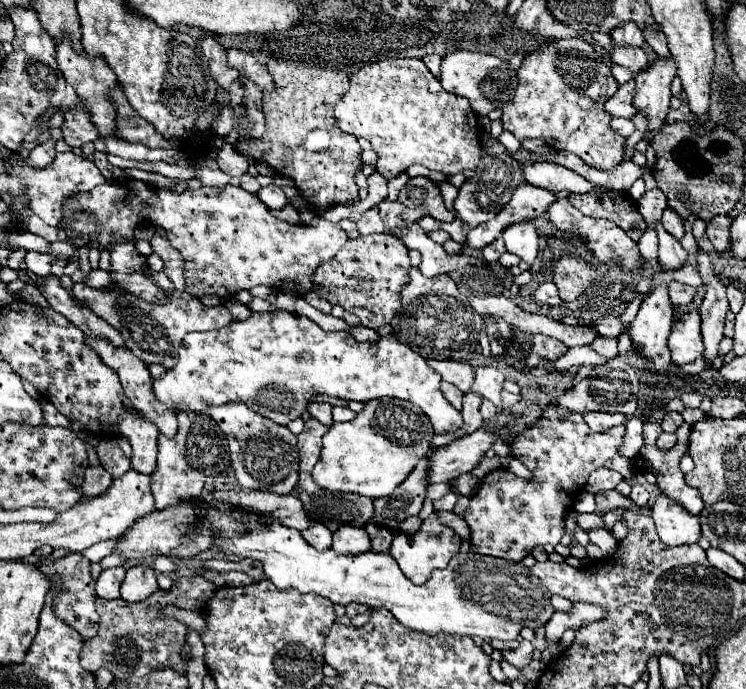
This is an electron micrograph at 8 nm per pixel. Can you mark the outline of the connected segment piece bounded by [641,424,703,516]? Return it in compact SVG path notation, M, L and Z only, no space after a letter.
M683 424L677 430L679 442L671 450L663 452L657 446L643 446L641 458L645 460L647 468L657 476L659 490L665 496L669 496L673 502L681 504L689 514L697 516L703 510L703 500L695 488L685 484L683 472L679 468L679 460L689 450L689 434L691 434L691 426Z

